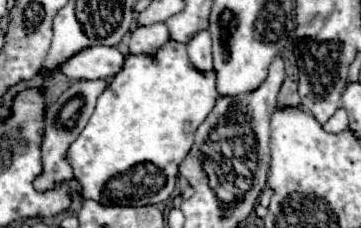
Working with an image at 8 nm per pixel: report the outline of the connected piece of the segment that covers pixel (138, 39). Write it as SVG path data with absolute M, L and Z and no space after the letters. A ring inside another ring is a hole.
M166 22L138 26L130 38L130 52L132 54L154 54L168 38L170 38L170 30Z

